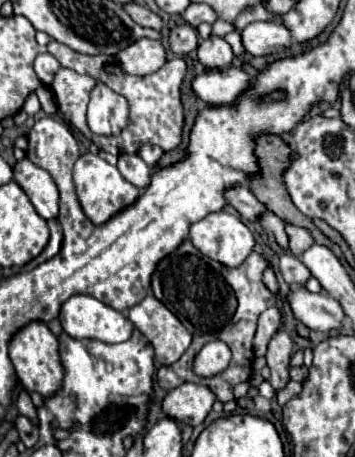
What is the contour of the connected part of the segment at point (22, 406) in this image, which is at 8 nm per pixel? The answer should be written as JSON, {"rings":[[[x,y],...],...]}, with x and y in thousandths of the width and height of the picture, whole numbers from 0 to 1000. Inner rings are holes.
{"rings":[[[56,869],[51,882],[45,882],[45,891],[51,891],[56,908],[73,908],[90,926],[107,926],[107,921],[101,921],[101,891],[90,886],[85,869]]]}

